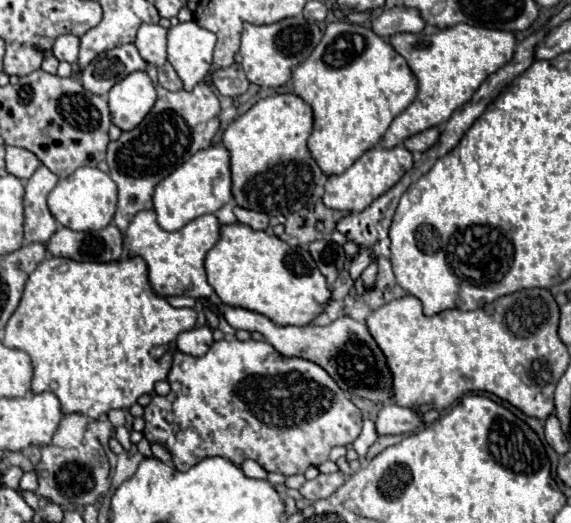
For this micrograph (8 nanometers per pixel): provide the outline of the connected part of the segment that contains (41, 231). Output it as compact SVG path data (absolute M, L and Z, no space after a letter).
M40 166L34 176L26 182L24 194L24 240L46 244L56 232L56 220L52 218L46 196L56 186L58 176L54 176L46 166Z

